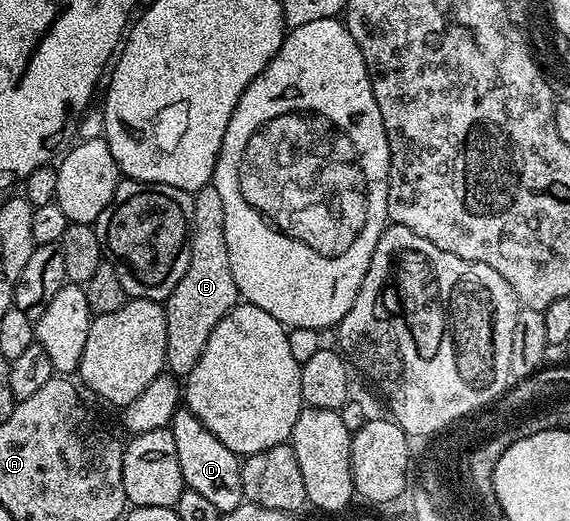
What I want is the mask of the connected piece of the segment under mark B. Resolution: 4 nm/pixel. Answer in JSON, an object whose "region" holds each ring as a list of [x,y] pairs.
{"region":[[[214,184],[195,191],[190,264],[186,264],[186,272],[182,272],[182,280],[174,284],[174,292],[170,292],[170,296],[163,303],[166,316],[166,366],[177,376],[187,376],[194,368],[194,364],[198,364],[206,348],[206,340],[210,340],[210,332],[214,332],[218,320],[222,320],[222,316],[229,314],[238,302],[234,272],[230,272],[230,252],[226,248],[225,220],[226,212],[222,212],[222,196],[218,196],[218,188]]]}

